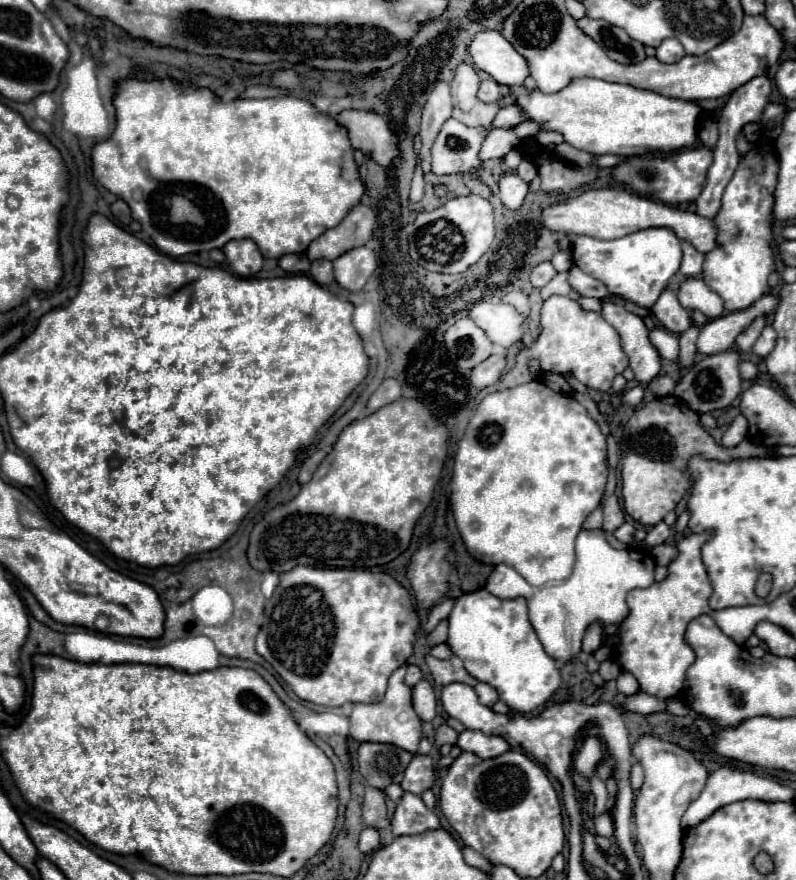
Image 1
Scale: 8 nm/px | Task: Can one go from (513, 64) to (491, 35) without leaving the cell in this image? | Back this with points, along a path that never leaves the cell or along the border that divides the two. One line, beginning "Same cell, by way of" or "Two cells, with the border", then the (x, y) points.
Same cell, by way of (497, 55)

